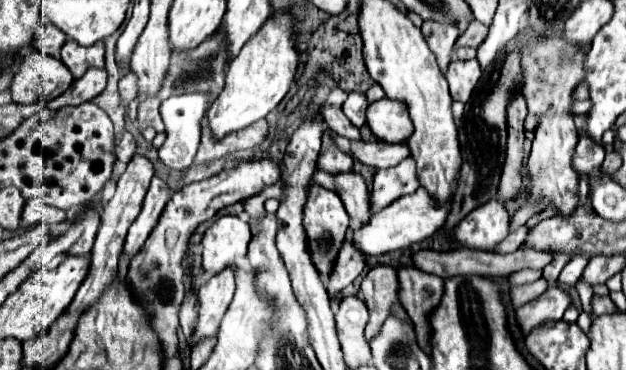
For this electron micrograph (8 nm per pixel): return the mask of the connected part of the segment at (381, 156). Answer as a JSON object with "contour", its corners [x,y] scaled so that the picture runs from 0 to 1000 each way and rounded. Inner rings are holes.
{"contour":[[[534,365],[534,376],[540,376],[540,392],[546,397],[546,408],[559,408],[565,419],[569,435],[601,451],[601,457],[620,457],[636,446],[642,430],[655,424],[655,403],[652,386],[617,386],[617,381],[601,381],[601,386],[581,386],[578,397],[565,397],[565,386],[553,386],[553,376]]]}

